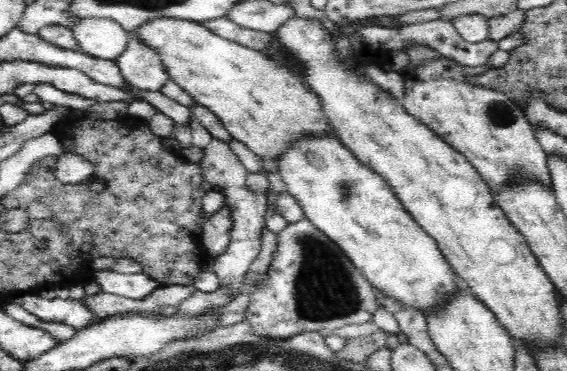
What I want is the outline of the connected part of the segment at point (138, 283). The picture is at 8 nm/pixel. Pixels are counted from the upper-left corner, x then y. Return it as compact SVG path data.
M103 269L94 272L93 280L100 285L102 292L134 300L144 300L159 287L155 280L143 272L122 273L122 271Z

